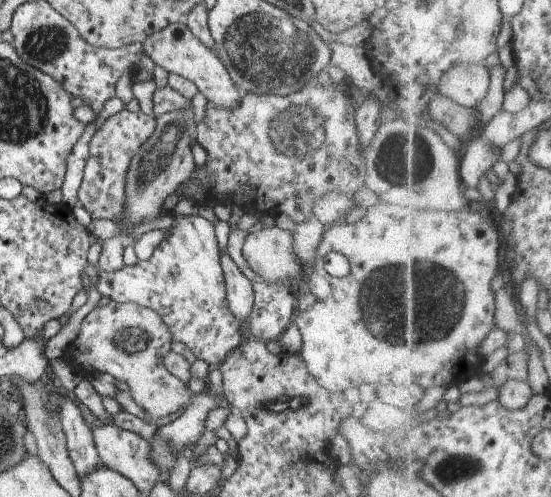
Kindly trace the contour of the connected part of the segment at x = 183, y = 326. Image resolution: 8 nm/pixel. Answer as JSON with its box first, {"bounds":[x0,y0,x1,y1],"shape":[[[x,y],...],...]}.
{"bounds":[95,215,242,368],"shape":[[[179,215],[173,217],[173,227],[167,229],[163,241],[155,247],[153,255],[142,261],[112,272],[97,270],[95,287],[103,297],[115,303],[135,303],[152,309],[159,315],[161,321],[169,330],[172,342],[185,345],[196,360],[206,363],[209,368],[218,367],[228,353],[231,353],[242,341],[239,323],[235,315],[229,313],[227,297],[225,297],[225,283],[219,263],[219,250],[213,235],[211,222],[193,215]]]}

